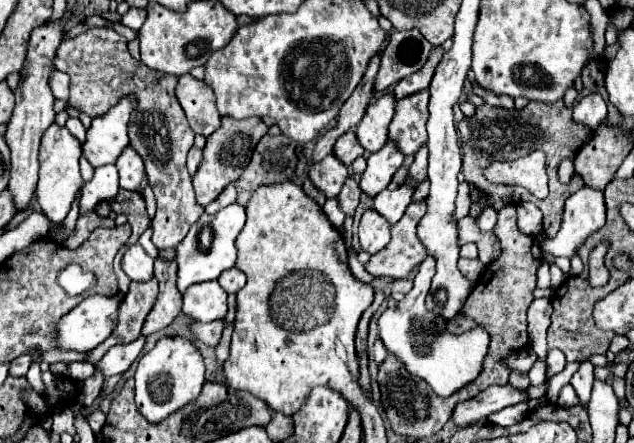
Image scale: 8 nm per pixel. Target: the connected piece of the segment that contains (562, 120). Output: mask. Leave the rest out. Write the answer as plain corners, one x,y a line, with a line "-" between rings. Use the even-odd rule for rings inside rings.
560,100
560,102
554,102
554,104
528,102
522,110
494,108
494,106
488,106
488,104
478,106
474,116
458,122
458,134
460,134
462,148
470,148
470,150
463,150
461,172
465,176
465,182
469,185
474,184
482,191
482,194
486,196
487,206
491,206
498,212
498,210
504,208
504,202
512,202
512,204
518,204
520,200
534,202
544,214
546,236
554,238
560,230
560,224
562,224
562,210
564,210
566,198
584,186
584,182
578,180
578,178
572,180
568,186
560,184
558,182
558,164
564,158
574,156
578,152
584,138
590,134
590,128
574,122
572,120
572,110
568,106
564,106
564,102
-
534,150
542,150
546,154
546,172
548,172
548,186
550,186
548,198
536,200
532,194
528,194
522,188
492,184
484,178
483,171
494,160
516,160
520,156
526,156
526,154
534,152

